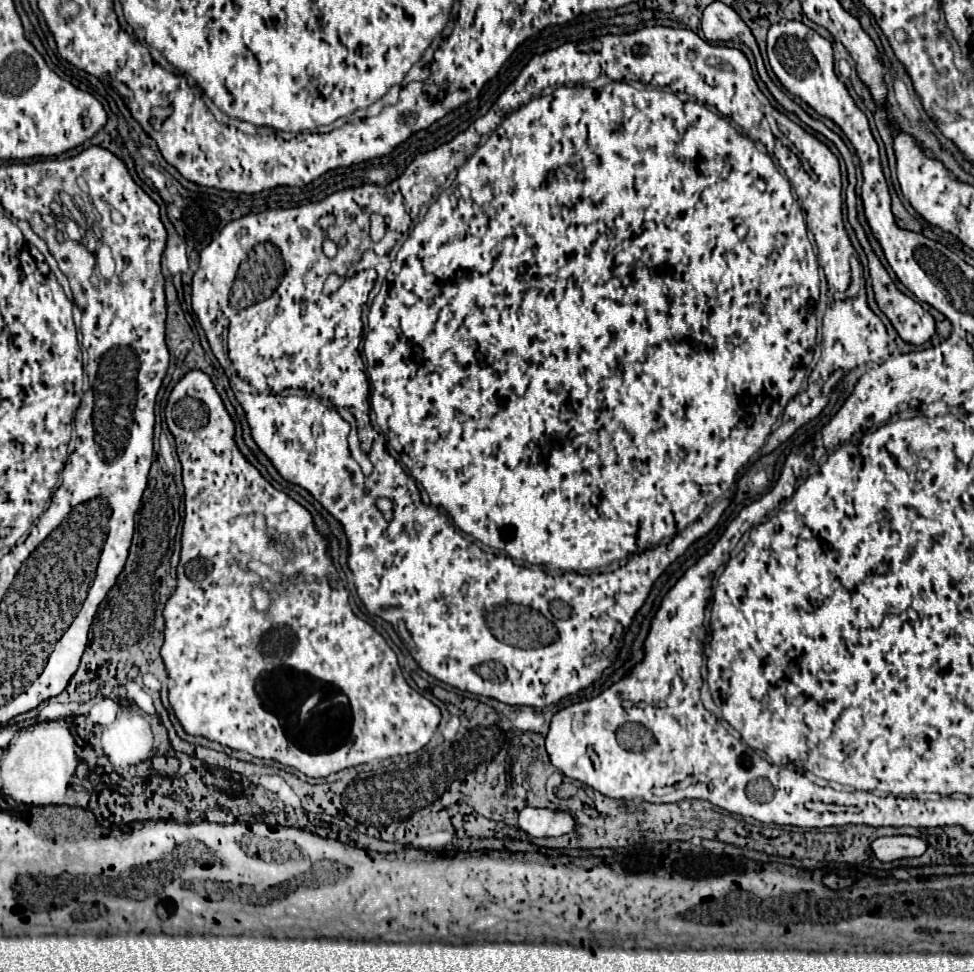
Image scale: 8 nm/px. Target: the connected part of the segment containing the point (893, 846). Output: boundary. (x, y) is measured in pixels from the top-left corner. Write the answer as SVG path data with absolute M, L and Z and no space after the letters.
M908 835L878 837L872 841L870 849L880 861L896 861L904 857L920 857L926 851L926 841Z

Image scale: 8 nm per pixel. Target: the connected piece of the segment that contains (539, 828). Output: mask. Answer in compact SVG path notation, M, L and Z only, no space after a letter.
M524 807L518 817L518 827L532 837L560 837L576 829L576 821L562 809Z

